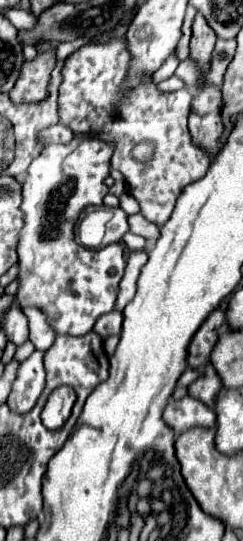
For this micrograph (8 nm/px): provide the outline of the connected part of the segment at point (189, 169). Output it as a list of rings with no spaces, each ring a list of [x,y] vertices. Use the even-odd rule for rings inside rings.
[[[125,38],[117,42],[109,42],[109,44],[89,44],[77,50],[73,56],[69,56],[63,68],[63,84],[59,88],[59,118],[61,118],[61,124],[69,126],[75,134],[93,130],[101,138],[115,142],[111,168],[119,170],[125,176],[127,186],[131,186],[129,192],[135,196],[135,200],[141,206],[141,214],[149,222],[163,226],[175,208],[179,192],[193,180],[199,180],[201,176],[205,176],[209,168],[209,158],[205,158],[203,150],[191,144],[191,136],[187,130],[187,118],[191,114],[191,100],[193,100],[191,94],[185,88],[171,94],[161,94],[151,84],[151,80],[147,80],[143,86],[121,96],[119,88],[121,88],[123,76],[127,74],[127,66],[129,66],[129,52],[127,52]],[[139,142],[151,142],[155,146],[153,156],[149,160],[133,158],[131,152]]]

